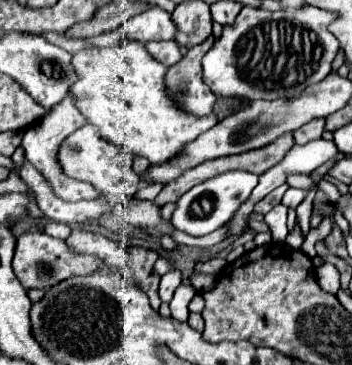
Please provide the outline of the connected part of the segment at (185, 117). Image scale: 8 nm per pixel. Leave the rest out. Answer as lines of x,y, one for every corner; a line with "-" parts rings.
124,42
118,48
88,48
74,54
72,66
78,82
70,92
86,122
96,126
106,142
124,148
130,156
148,158
150,164
160,164
180,154
188,142
218,122
216,114
198,118
174,104
164,84
168,66
146,54
144,44

